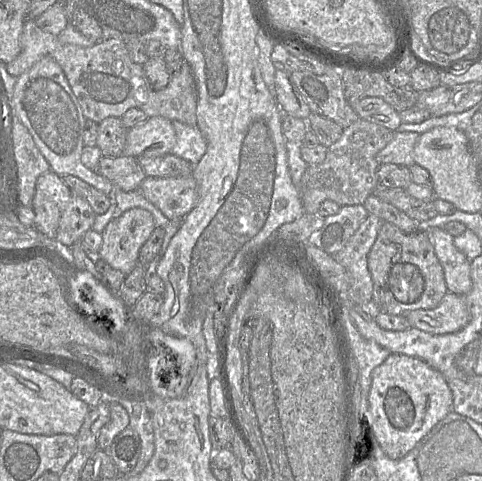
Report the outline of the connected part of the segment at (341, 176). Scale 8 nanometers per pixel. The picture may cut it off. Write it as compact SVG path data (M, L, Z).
M359 118L343 129L339 140L328 147L323 162L308 165L300 182L300 199L306 213L317 213L325 200L336 202L339 206L360 205L379 185L376 155L393 138L394 131Z

